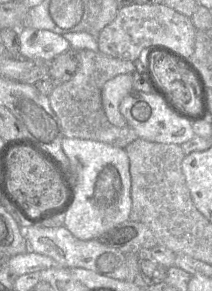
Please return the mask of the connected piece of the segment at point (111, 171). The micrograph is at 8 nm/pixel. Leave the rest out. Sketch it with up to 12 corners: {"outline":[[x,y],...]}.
{"outline":[[64,137],[65,227],[91,240],[128,220],[125,148]]}

